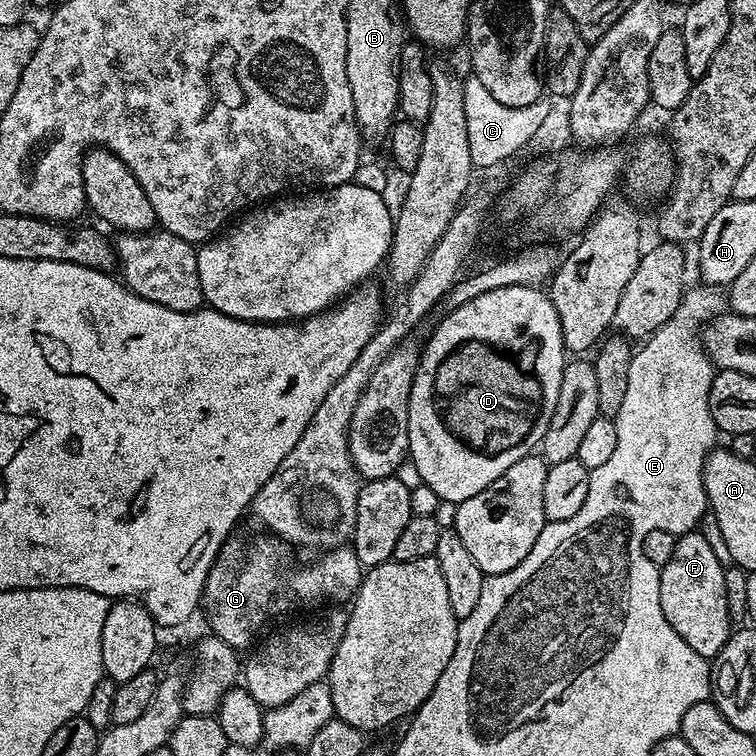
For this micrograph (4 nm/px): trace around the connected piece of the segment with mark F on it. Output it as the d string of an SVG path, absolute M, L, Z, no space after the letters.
M698 530L683 533L677 539L670 562L660 569L660 601L666 622L674 626L686 646L709 658L719 654L734 631L734 621L726 606L724 570L725 565L718 562L710 542Z

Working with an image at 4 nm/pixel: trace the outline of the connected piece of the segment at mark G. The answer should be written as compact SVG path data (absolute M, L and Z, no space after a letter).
M260 534L244 554L244 544L237 538L230 538L221 546L204 587L203 611L208 611L208 624L211 635L218 637L226 646L237 650L251 649L257 643L256 635L271 622L275 616L284 616L291 608L312 608L315 604L336 606L339 600L351 601L360 588L362 566L351 546L333 548L332 551L317 555L309 564L301 568L292 565L289 545L278 536Z

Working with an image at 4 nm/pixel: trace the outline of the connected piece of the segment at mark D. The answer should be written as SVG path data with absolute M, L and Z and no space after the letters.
M506 286L502 290L490 290L486 294L478 294L466 306L458 306L455 310L443 317L444 321L437 326L428 345L423 345L420 353L420 365L414 378L414 386L410 390L410 410L408 411L408 455L410 461L417 467L423 483L434 490L442 502L449 505L461 504L466 498L474 498L490 482L502 478L514 462L533 455L541 447L543 436L551 424L555 407L558 404L559 391L562 388L564 365L566 363L566 349L562 322L558 322L558 310L554 310L554 302L547 291L540 288L527 288L526 286Z

